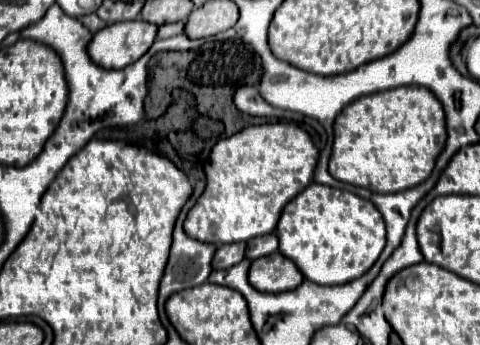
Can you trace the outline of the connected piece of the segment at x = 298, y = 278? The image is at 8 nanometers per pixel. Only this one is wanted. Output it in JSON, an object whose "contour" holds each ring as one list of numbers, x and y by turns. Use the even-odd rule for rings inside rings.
{"contour":[[274,252,250,264,248,280,258,292,286,292,300,286,304,276,294,262,280,252]]}

